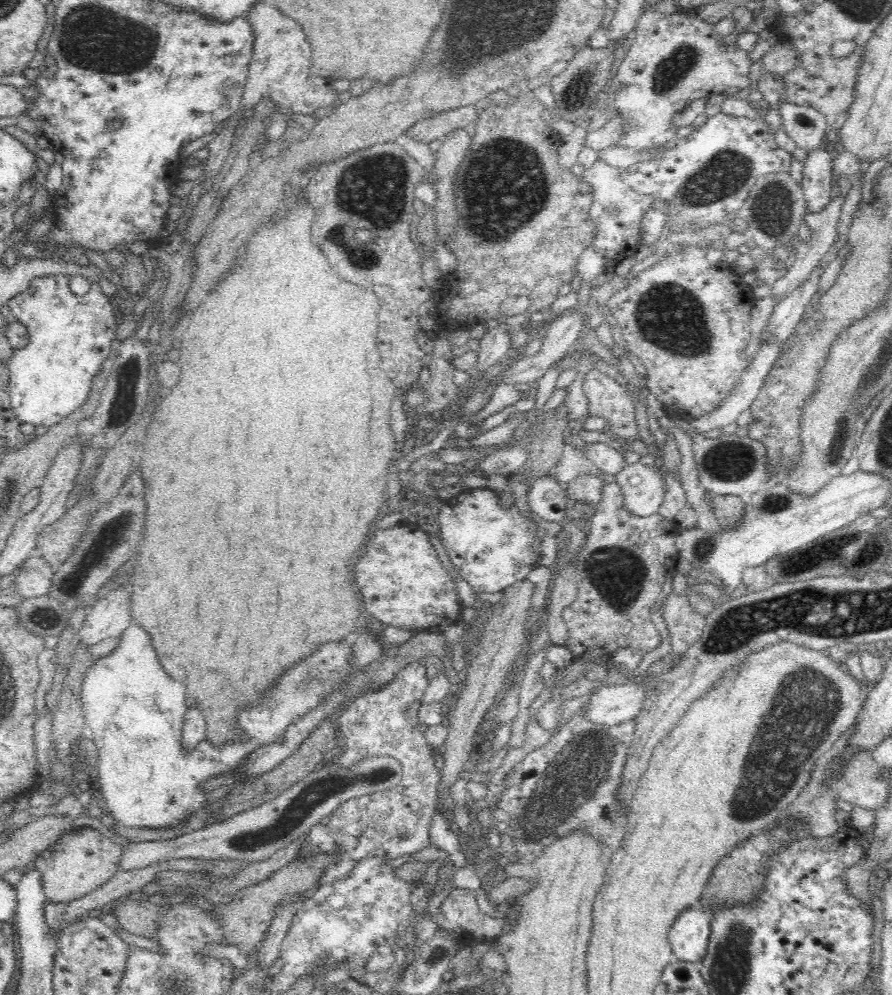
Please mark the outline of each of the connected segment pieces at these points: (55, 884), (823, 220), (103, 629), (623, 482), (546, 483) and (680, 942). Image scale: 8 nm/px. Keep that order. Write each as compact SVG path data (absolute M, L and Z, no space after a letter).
M74 826L52 846L41 852L32 865L41 874L48 901L72 902L98 888L117 873L124 846L114 843L92 827Z
M839 196L834 198L820 214L808 213L804 218L804 223L810 226L811 236L805 239L796 249L798 250L795 259L789 264L788 272L781 278L777 279L771 286L772 298L784 300L790 292L794 292L800 284L804 284L808 280L808 276L812 274L814 268L819 265L819 260L824 258L830 252L831 246L837 242L838 220L841 215L842 206L846 197Z
M128 582L96 601L85 618L79 634L79 642L87 648L94 644L122 636L132 622L130 616L131 593Z
M642 462L624 466L615 474L624 495L624 506L634 516L650 516L659 512L664 500L665 480L657 468Z
M551 476L536 479L527 492L529 507L540 518L548 522L564 523L566 514L564 510L571 502L556 478Z
M688 907L682 911L669 933L674 959L698 962L706 954L711 936L711 922L702 910Z

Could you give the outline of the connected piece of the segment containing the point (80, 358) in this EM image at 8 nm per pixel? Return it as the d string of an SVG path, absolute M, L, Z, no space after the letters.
M68 274L36 277L24 292L11 298L7 304L13 319L24 325L28 331L28 344L24 348L15 349L6 364L9 370L11 413L21 424L54 426L79 409L90 396L93 378L102 371L102 364L110 356L109 347L116 338L119 325L116 311L97 282L91 283L85 295L74 294L70 289Z

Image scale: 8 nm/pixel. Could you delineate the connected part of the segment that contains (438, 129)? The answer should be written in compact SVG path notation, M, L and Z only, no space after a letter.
M477 104L461 106L443 111L434 117L426 117L412 124L412 128L408 128L404 135L427 143L442 139L457 129L466 128L470 122L476 122L480 114L476 109L477 106Z

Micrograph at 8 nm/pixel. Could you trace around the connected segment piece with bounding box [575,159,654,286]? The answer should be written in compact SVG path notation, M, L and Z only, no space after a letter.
M597 159L592 168L585 169L584 180L594 188L594 202L590 206L588 215L596 222L596 238L594 242L582 252L575 268L585 284L591 286L592 281L602 272L612 272L618 262L638 257L640 248L640 229L642 218L650 215L654 204L654 197L640 195L620 180L620 168Z

